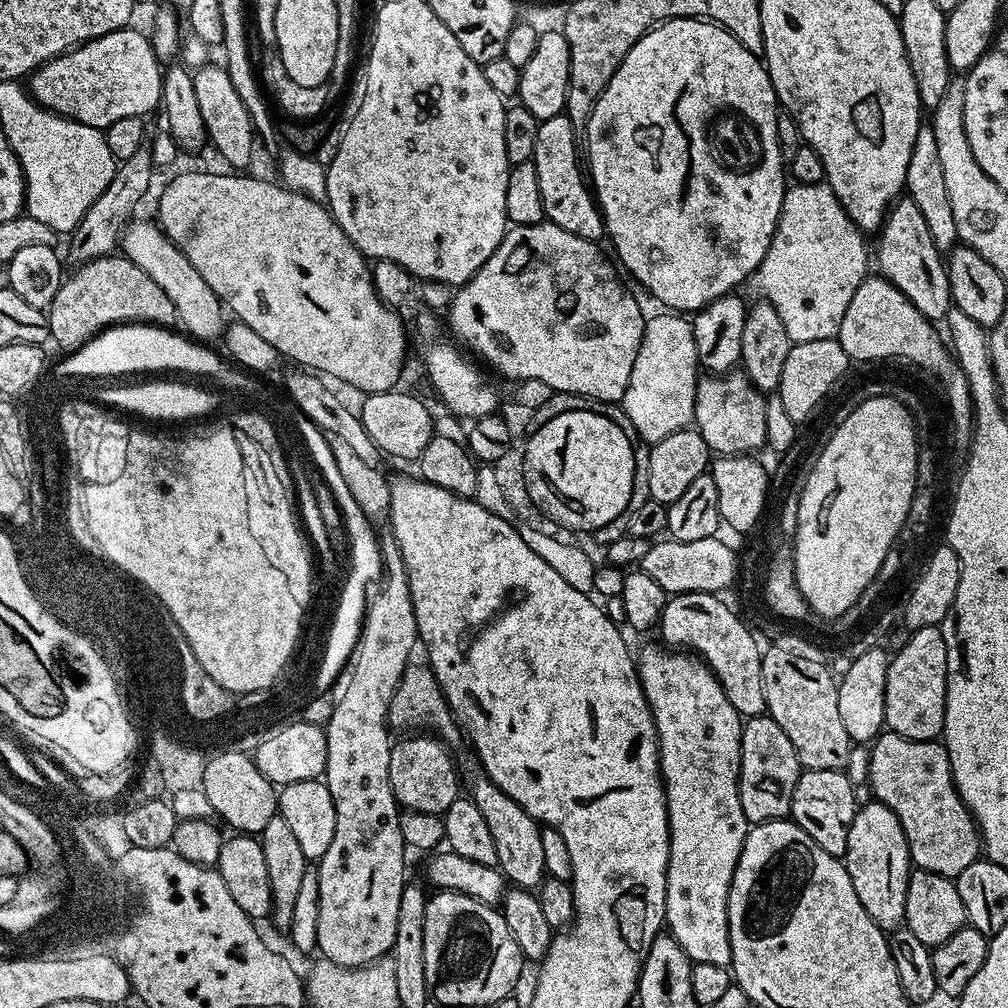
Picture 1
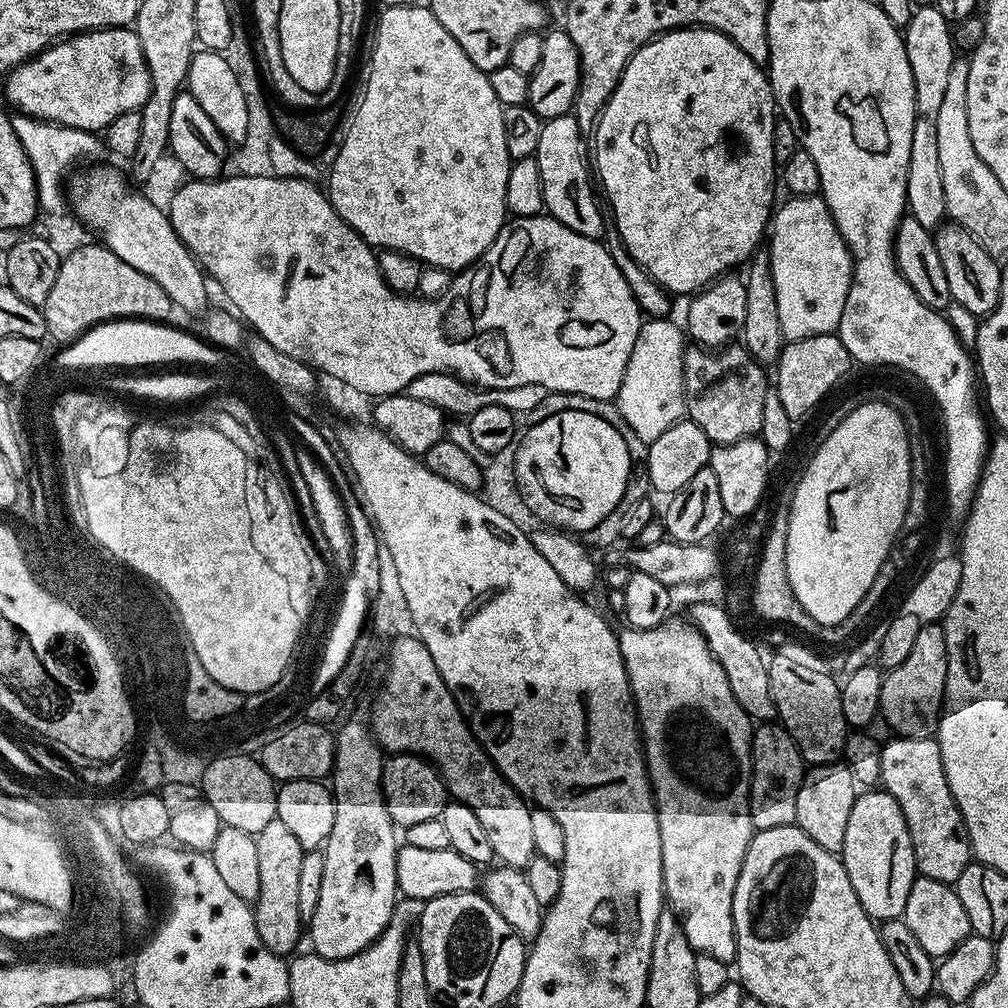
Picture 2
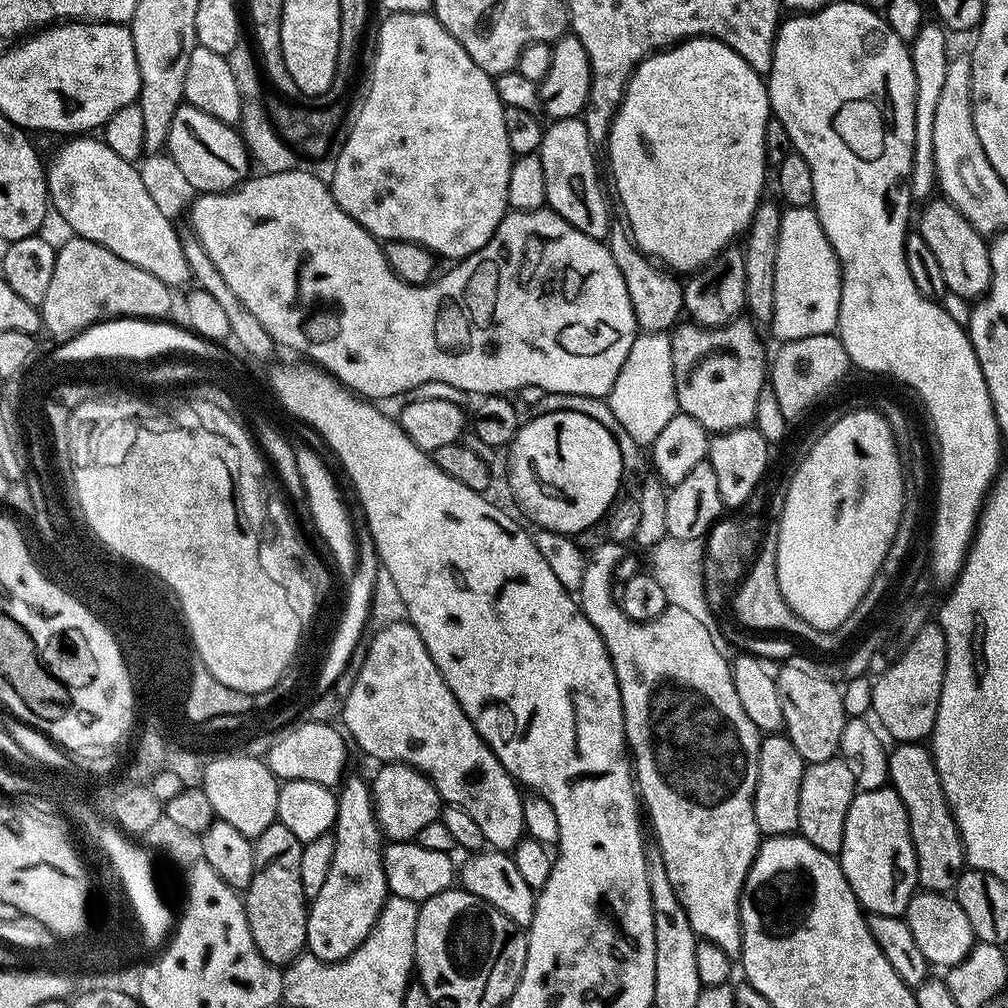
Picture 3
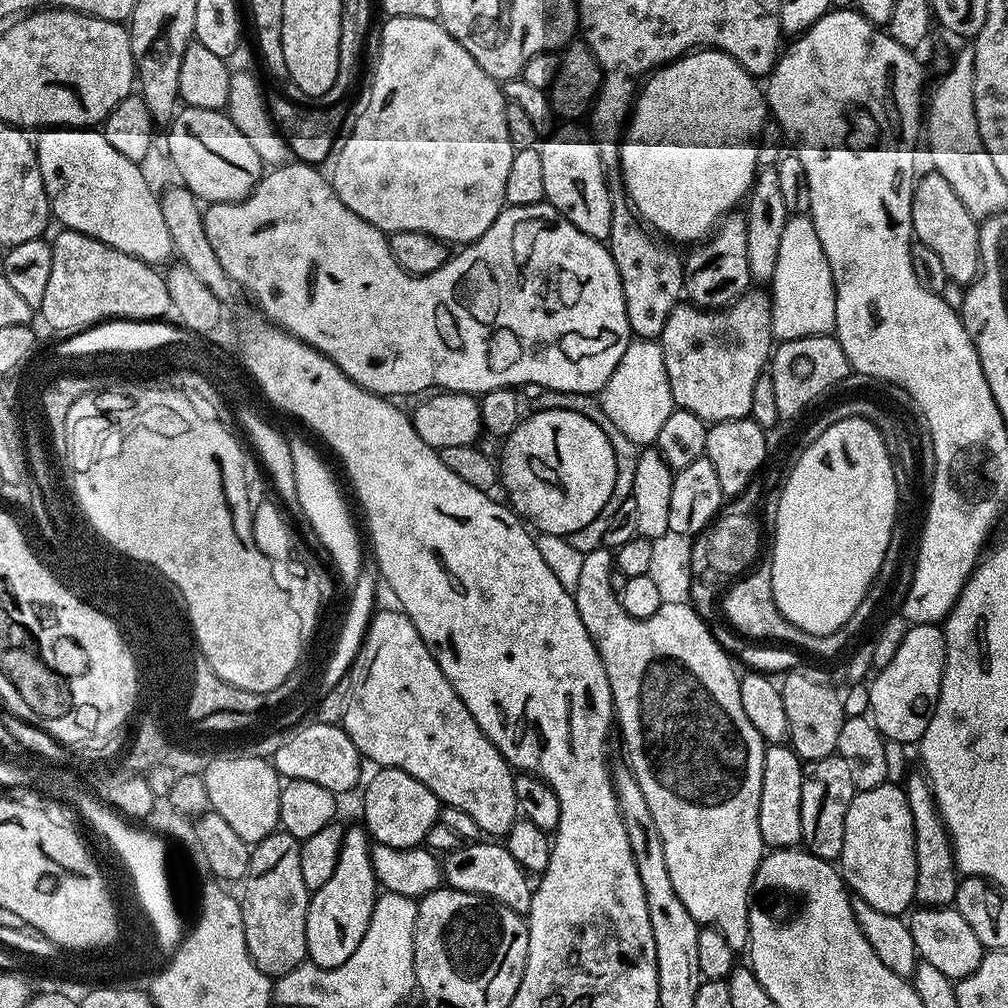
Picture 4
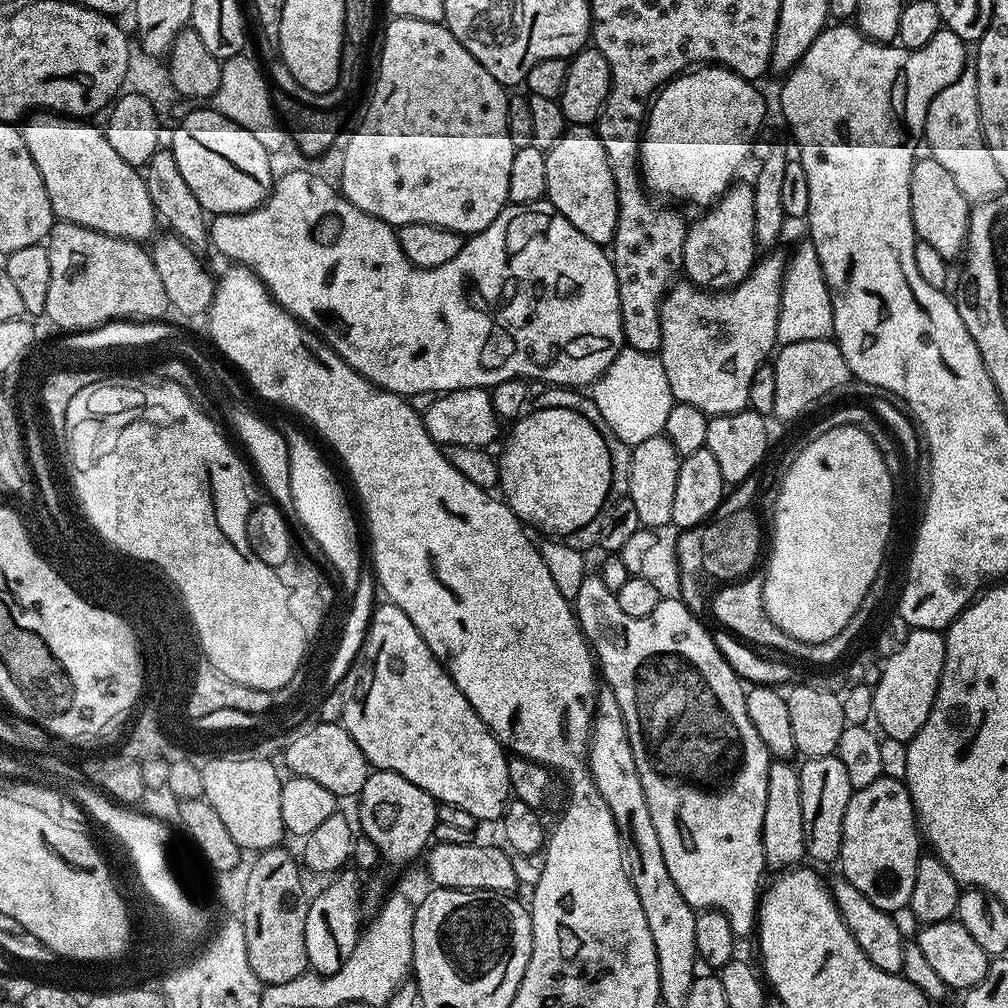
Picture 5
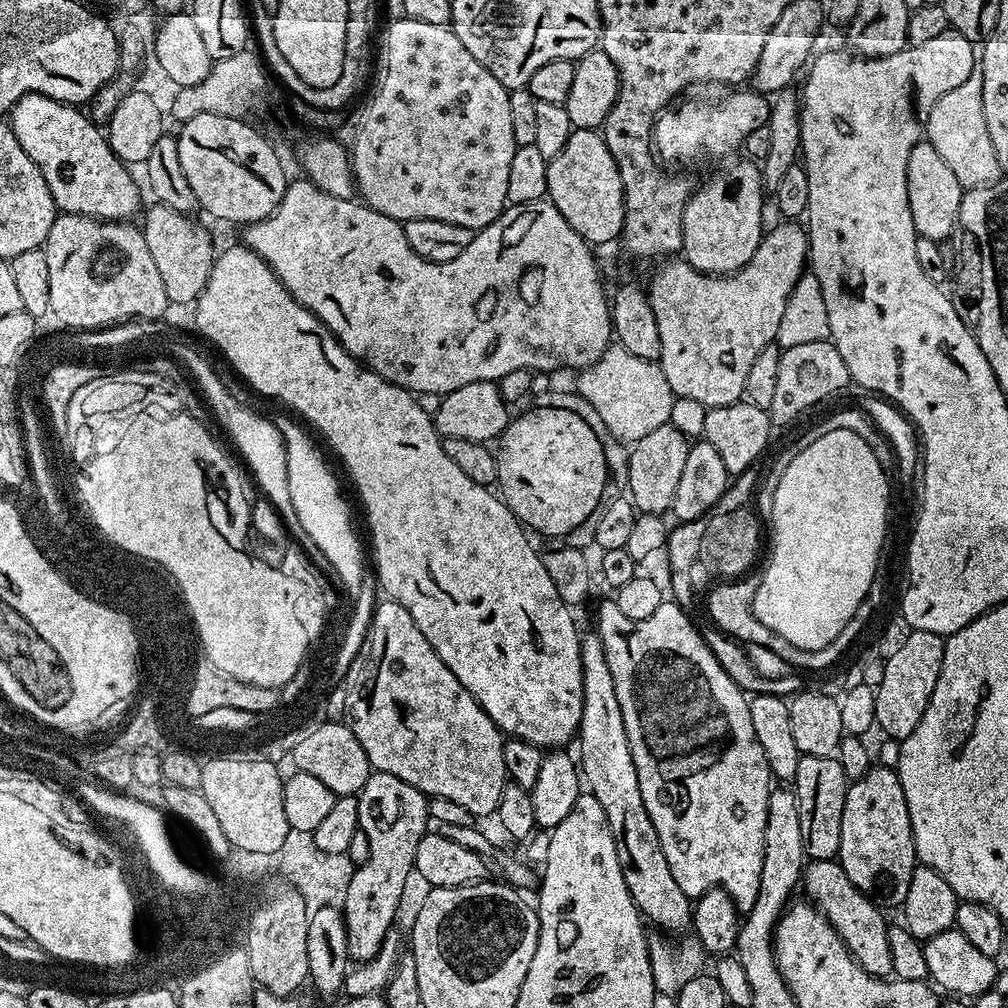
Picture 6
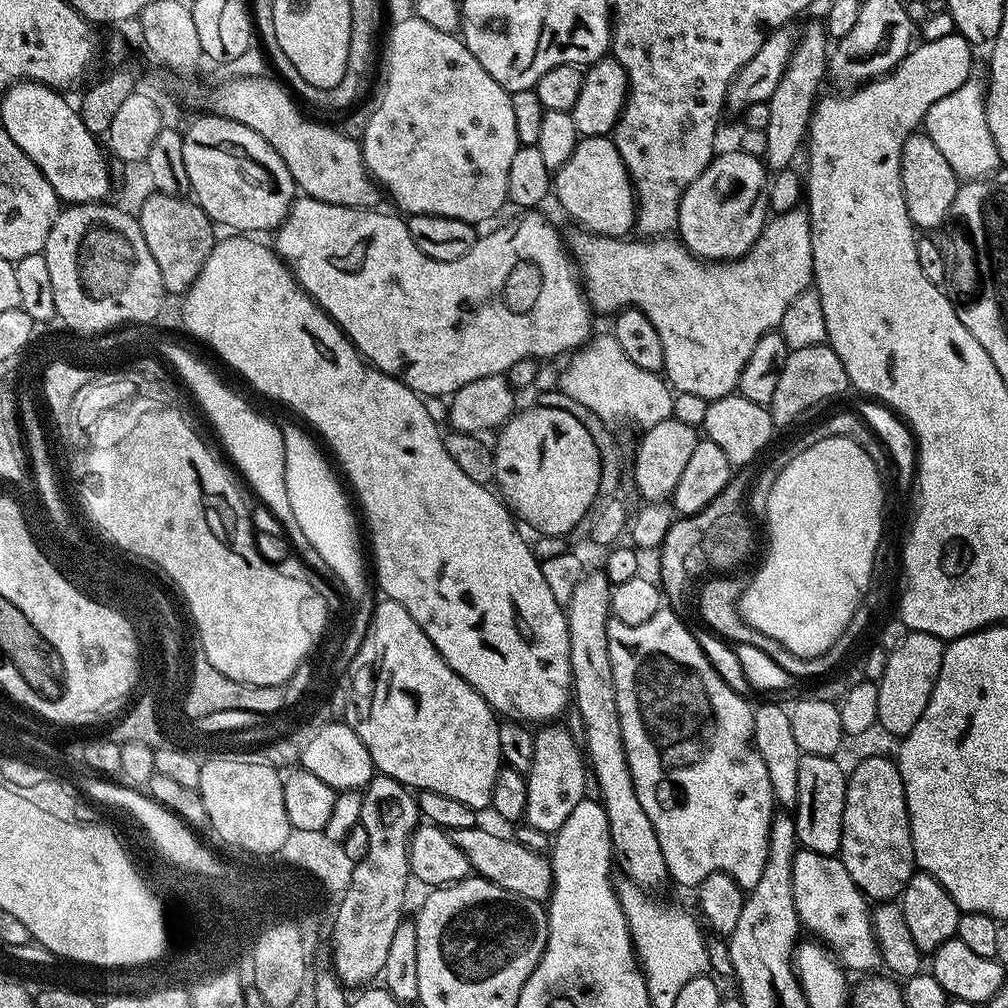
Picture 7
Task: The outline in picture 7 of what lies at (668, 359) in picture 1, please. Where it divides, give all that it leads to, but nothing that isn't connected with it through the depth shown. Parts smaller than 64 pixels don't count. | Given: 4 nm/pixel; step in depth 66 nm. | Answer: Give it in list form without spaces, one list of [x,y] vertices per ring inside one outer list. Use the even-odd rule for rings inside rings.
[[[612,335],[595,336],[567,357],[560,375],[559,391],[574,398],[574,402],[582,402],[597,421],[629,420],[637,424],[638,429],[645,430],[672,418],[671,407],[663,404],[656,393],[661,377],[655,372],[642,370],[642,366],[634,366],[634,362],[622,354],[622,346],[618,346]]]

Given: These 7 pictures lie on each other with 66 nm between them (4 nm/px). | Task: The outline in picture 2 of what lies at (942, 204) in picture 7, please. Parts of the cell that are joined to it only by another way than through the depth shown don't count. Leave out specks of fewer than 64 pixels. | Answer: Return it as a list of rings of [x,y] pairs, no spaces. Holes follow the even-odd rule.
[[[945,222],[935,229],[938,259],[942,261],[942,270],[946,273],[946,282],[950,285],[952,300],[958,306],[966,306],[970,314],[983,318],[998,306],[1000,297],[1000,273],[997,257],[987,252],[971,234],[958,224]]]

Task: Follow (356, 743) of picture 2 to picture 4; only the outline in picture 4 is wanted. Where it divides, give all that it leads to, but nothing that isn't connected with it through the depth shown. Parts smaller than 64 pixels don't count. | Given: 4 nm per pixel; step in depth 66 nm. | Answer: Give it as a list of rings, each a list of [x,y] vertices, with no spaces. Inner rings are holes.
[[[345,827],[334,874],[330,874],[326,886],[311,893],[306,914],[306,946],[308,960],[319,967],[342,966],[354,954],[370,926],[371,912],[378,897],[374,866],[370,862],[371,849],[370,837],[363,827]]]

